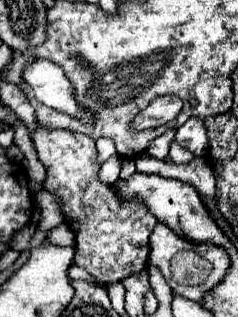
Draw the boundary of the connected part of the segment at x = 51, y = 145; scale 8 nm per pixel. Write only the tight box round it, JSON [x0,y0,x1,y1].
[32,126,158,284]

